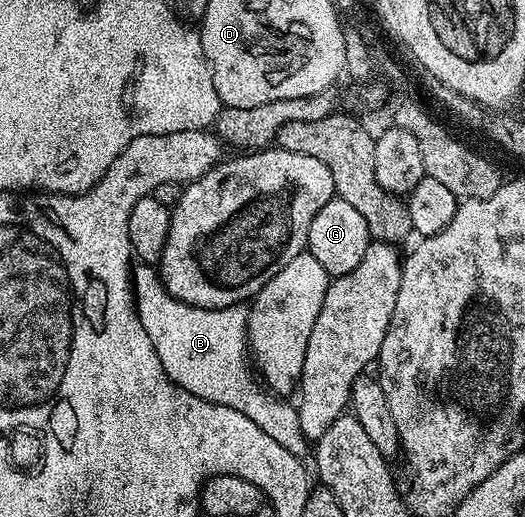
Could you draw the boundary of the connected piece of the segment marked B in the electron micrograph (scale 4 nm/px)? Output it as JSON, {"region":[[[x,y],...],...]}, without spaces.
{"region":[[[142,264],[139,267],[139,270],[137,267],[132,274],[138,318],[144,324],[144,332],[148,332],[148,340],[152,340],[152,348],[156,348],[156,356],[160,356],[160,364],[164,364],[164,372],[168,372],[170,379],[192,396],[200,396],[200,400],[208,400],[212,404],[224,404],[224,408],[236,408],[236,412],[248,416],[248,420],[252,420],[256,428],[260,428],[267,436],[272,436],[272,440],[276,440],[280,448],[288,448],[288,452],[302,456],[302,453],[308,450],[308,443],[300,428],[297,409],[291,403],[289,406],[285,397],[267,389],[252,369],[252,362],[248,357],[247,307],[239,304],[223,310],[205,310],[189,306],[176,300],[166,291],[153,265]]]}

